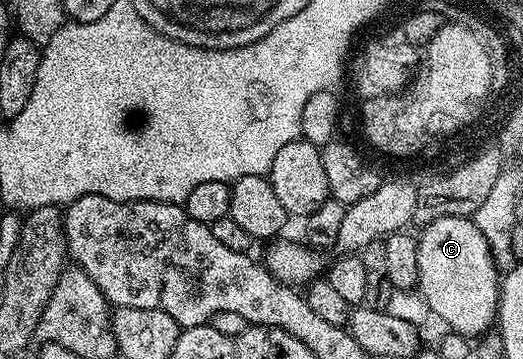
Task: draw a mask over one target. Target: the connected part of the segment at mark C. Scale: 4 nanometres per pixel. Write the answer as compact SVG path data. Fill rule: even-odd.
M441 214L427 223L421 234L418 234L418 293L428 305L429 311L436 314L448 325L449 331L479 336L489 333L498 318L500 304L501 275L496 269L486 236L478 232L471 217L459 218L456 214Z

